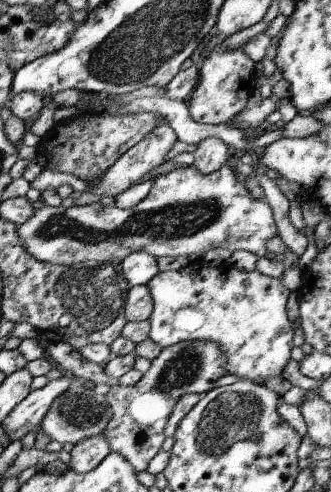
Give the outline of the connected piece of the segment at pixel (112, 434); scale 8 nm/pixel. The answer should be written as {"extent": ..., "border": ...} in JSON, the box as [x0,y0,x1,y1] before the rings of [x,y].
{"extent":[102,340,228,472],"border":[[[183,340],[173,345],[162,348],[158,356],[153,358],[149,369],[132,386],[113,386],[110,390],[104,390],[104,396],[112,411],[109,423],[102,433],[107,437],[111,451],[116,451],[124,457],[136,472],[146,470],[146,465],[159,450],[166,438],[164,434],[169,416],[178,401],[189,393],[205,395],[209,389],[215,388],[217,381],[228,373],[225,369],[228,359],[219,344],[209,340]]]}

